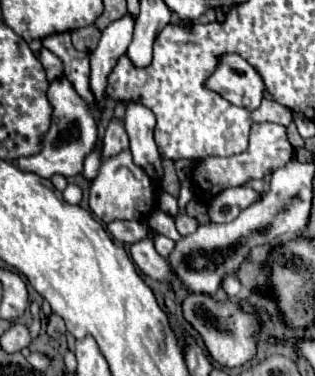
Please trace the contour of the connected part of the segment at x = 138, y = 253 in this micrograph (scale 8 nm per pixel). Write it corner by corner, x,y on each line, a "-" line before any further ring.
150,237
134,243
130,247
130,255
134,259
134,263
138,265
138,269
142,269
144,275
162,281
162,283
172,283
176,281
174,275
170,275
170,263
166,263
166,259
162,259
154,247
154,241

